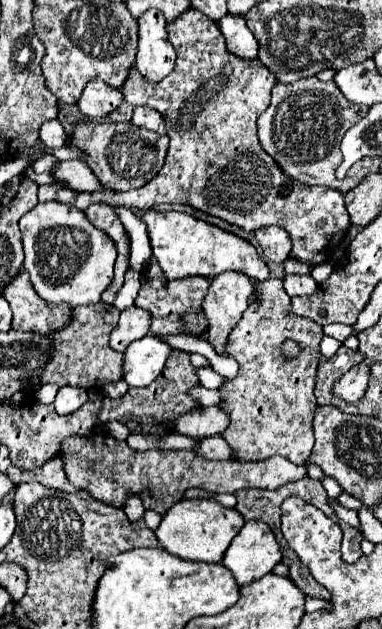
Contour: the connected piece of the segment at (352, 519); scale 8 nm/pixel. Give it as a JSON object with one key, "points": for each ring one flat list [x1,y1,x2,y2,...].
{"points":[[329,499,331,501,331,507,337,511,338,518,342,519,347,524,359,529,360,521,356,511,347,509,337,501,337,499]]}

